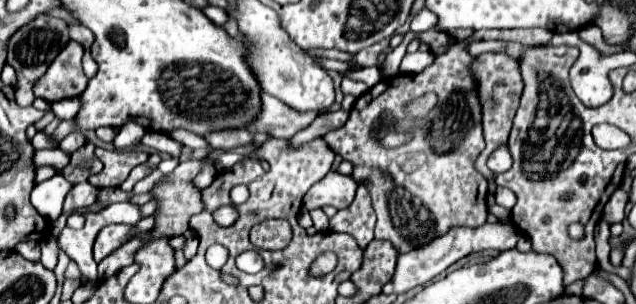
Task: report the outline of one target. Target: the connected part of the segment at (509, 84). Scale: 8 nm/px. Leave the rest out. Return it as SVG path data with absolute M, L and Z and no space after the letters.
M483 53L479 57L475 57L473 63L471 63L471 75L477 83L477 95L479 95L481 117L483 117L483 135L485 135L485 143L487 143L485 149L481 151L481 155L477 157L475 167L489 181L493 181L495 175L491 175L491 171L487 171L487 159L499 145L507 143L511 123L513 123L515 111L519 107L523 81L521 81L521 75L519 75L519 63L513 57L503 53Z

